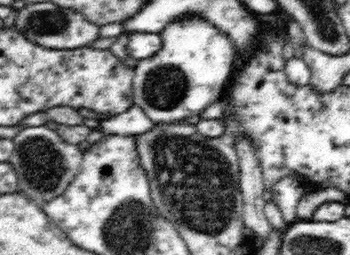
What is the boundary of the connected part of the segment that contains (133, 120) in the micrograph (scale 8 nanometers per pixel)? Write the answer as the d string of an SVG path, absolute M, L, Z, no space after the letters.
M134 104L127 112L102 120L99 129L106 135L135 136L152 130L154 127L155 123L140 107Z

